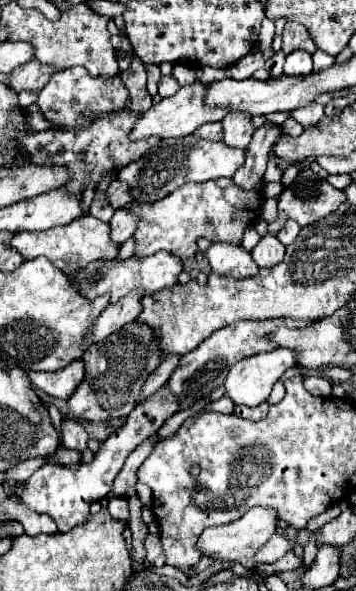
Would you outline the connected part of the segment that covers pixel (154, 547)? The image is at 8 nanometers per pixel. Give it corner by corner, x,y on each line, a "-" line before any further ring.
148,533
145,540
146,559
153,563
154,560
163,553
160,537

